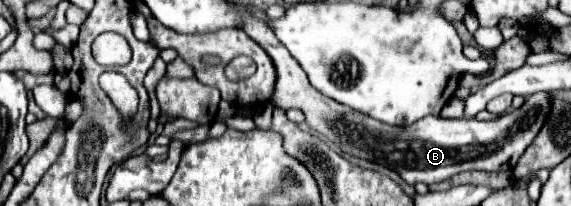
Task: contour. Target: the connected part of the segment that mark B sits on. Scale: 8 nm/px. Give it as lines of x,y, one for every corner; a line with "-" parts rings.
248,18
246,34
256,40
274,60
278,80
272,102
278,108
302,110
306,124
312,130
324,134
334,144
342,146
346,154
360,156
364,160
372,160
390,170
396,170
412,186
418,182
424,182
428,186
444,182
464,170
512,170
518,158
536,138
550,112
550,94
538,92
536,96
526,98
526,102
518,110
498,118
496,122
478,122
476,118
446,120
440,116
426,116
410,126
388,126
318,92
310,84
306,72
296,64
290,52
278,42
274,32
264,22

